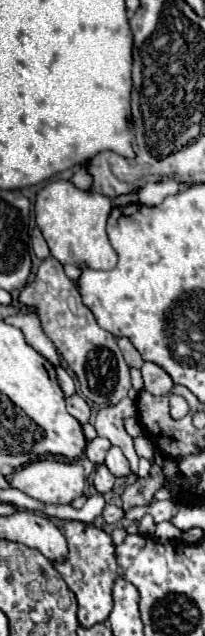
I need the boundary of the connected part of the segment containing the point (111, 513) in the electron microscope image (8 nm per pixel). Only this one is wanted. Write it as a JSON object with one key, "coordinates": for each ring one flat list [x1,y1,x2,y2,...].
{"coordinates":[[108,505,108,507,104,509,102,517,104,517,104,521,106,521,106,523,118,523,118,521,122,521,124,511,122,511,120,507,116,507,116,505]]}

